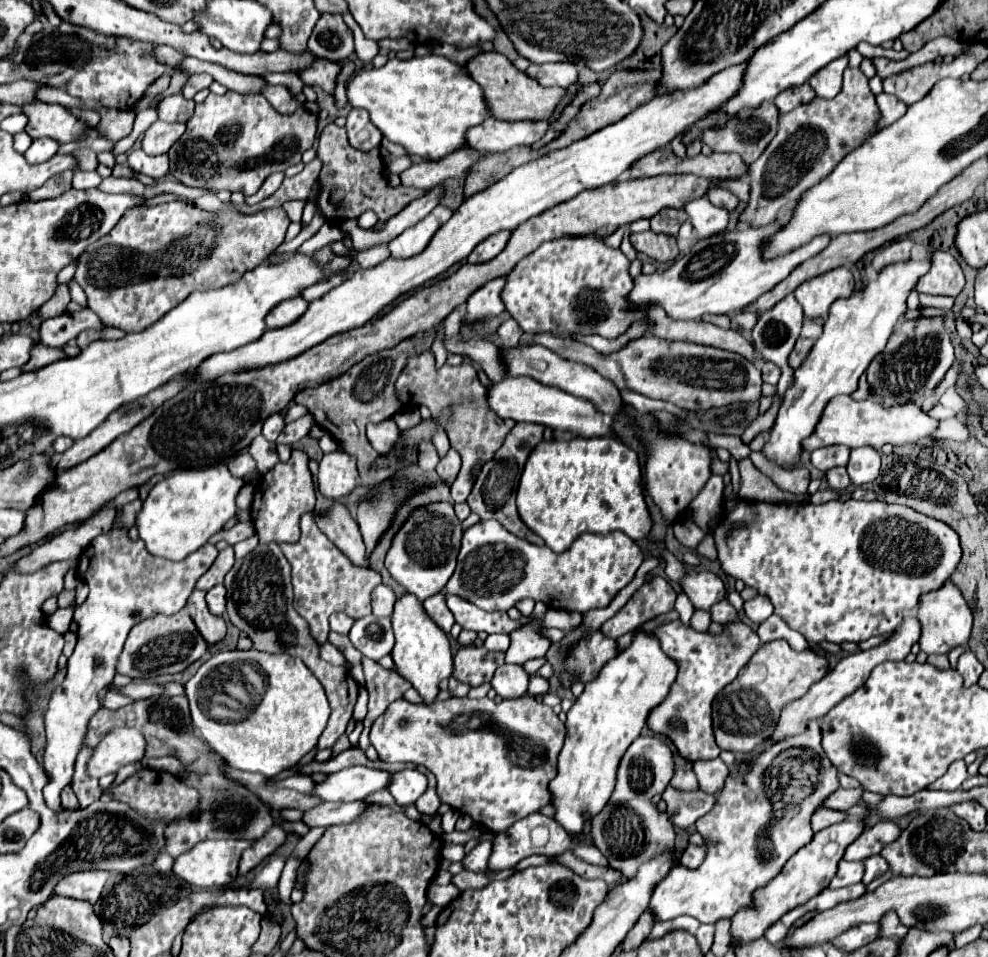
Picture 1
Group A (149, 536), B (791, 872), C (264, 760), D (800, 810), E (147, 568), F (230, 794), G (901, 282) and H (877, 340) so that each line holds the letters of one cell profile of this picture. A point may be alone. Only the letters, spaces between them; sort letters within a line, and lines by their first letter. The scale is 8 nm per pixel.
A
B
C
D
E
F
G H

